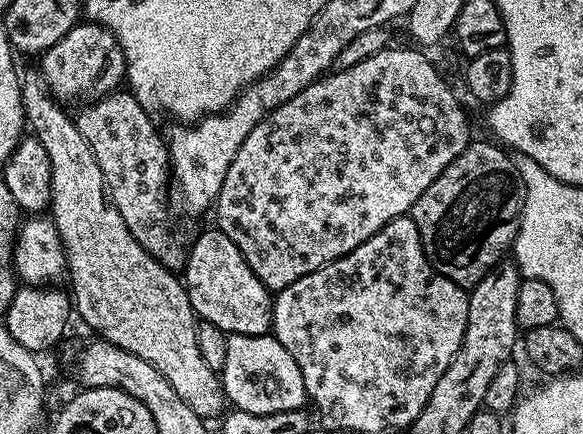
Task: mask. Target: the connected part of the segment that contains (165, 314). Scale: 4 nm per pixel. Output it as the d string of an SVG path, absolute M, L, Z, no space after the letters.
M33 70L21 76L21 101L25 107L28 131L39 142L43 142L47 158L51 158L51 219L65 247L67 280L73 283L71 300L76 315L77 312L81 315L82 322L93 331L90 333L143 358L143 362L151 362L151 366L155 366L155 370L159 370L159 374L171 382L171 390L175 390L175 394L179 394L179 398L183 398L183 402L187 402L195 414L203 418L220 417L227 408L225 387L221 385L219 373L211 370L211 366L203 362L203 354L199 354L199 318L193 312L182 277L164 268L154 256L147 254L131 230L127 230L127 222L123 222L119 210L115 210L103 170L99 170L99 162L95 162L95 154L91 146L87 146L87 138L79 134L76 119L68 116L65 113L68 111L49 95L49 87L40 71Z

